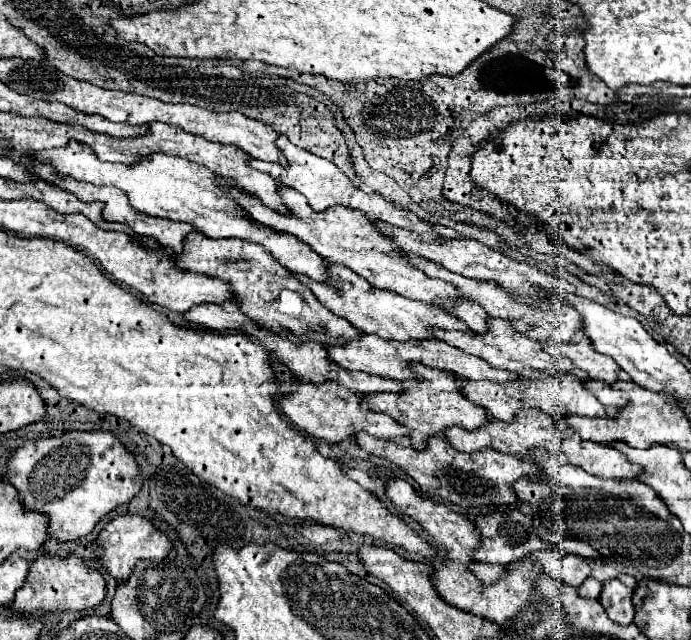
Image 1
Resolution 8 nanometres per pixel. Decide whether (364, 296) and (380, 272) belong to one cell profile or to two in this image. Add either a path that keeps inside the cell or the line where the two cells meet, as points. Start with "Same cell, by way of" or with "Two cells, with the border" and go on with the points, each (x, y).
Two cells, with the border (329, 264), (348, 267), (356, 275), (364, 278), (369, 283), (369, 286), (376, 289), (393, 291), (393, 294), (433, 305)

